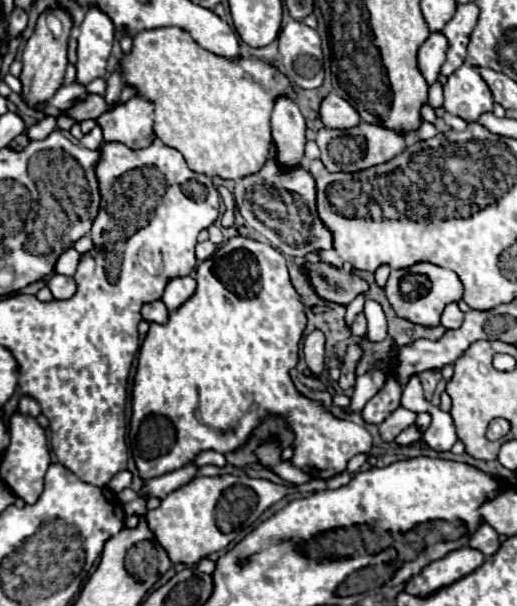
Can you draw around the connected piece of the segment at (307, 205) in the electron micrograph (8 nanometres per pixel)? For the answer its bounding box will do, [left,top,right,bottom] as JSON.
[234,146,332,256]

